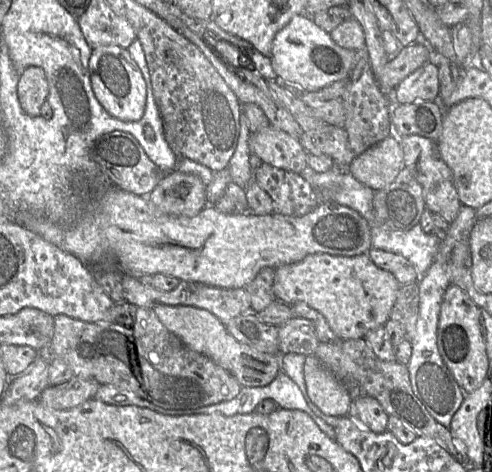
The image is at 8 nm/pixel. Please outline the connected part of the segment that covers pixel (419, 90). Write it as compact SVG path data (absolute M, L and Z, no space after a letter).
M427 62L409 74L395 88L397 105L416 101L438 101L440 98L439 66Z

